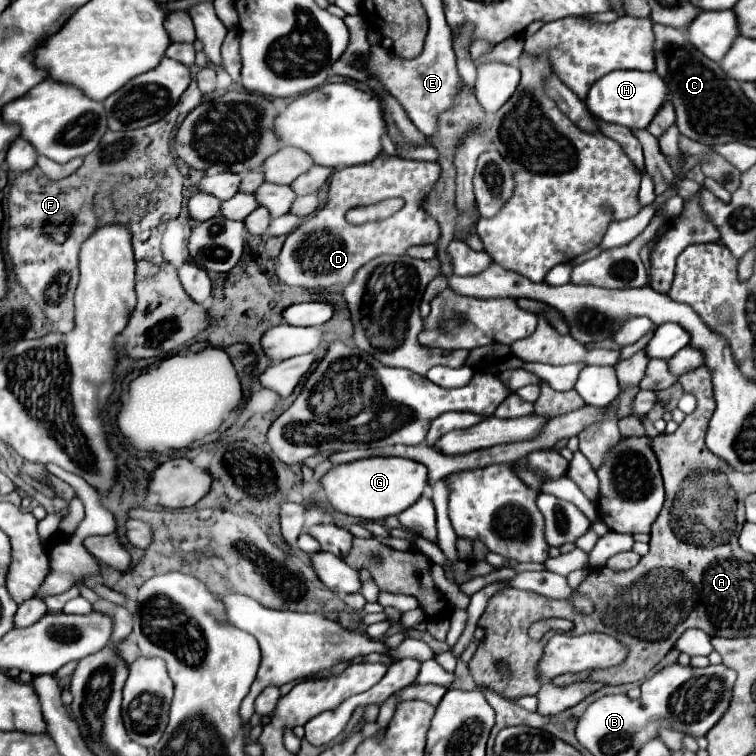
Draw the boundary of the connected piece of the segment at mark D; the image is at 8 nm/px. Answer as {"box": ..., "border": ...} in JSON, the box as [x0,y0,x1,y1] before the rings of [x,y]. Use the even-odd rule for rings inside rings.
{"box":[276,154,440,290],"border":[[[380,154],[376,156],[376,160],[368,162],[368,164],[358,164],[358,166],[348,166],[342,170],[336,170],[330,178],[328,184],[328,198],[326,204],[316,210],[308,222],[302,220],[298,228],[294,228],[284,246],[282,252],[278,256],[278,266],[276,266],[276,276],[280,282],[288,284],[288,286],[300,286],[300,288],[310,288],[310,290],[328,290],[332,286],[346,286],[354,280],[356,272],[368,264],[370,260],[382,256],[382,254],[404,254],[406,248],[416,246],[416,244],[434,244],[440,236],[440,228],[436,224],[436,220],[432,220],[426,212],[420,210],[420,202],[424,200],[424,196],[432,190],[434,182],[440,176],[440,166],[436,162],[420,162],[420,160],[406,160],[400,156],[390,156],[390,154]],[[388,198],[402,198],[406,204],[392,214],[386,220],[378,220],[378,222],[366,222],[360,226],[350,224],[344,214],[350,208],[362,206],[362,204],[378,204],[382,200]]]}

